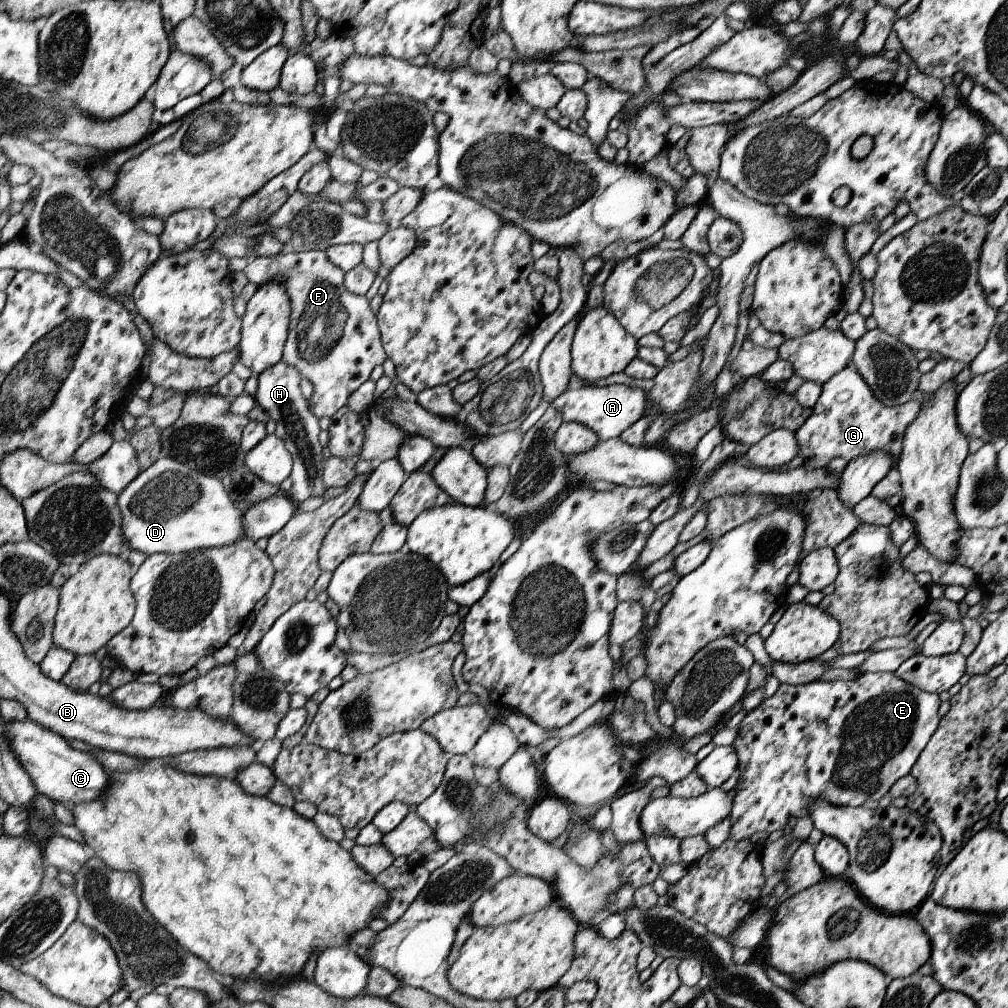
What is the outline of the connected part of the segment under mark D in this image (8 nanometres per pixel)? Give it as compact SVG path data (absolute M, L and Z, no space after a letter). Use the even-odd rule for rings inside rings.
M160 455L156 462L140 472L136 478L118 495L118 506L122 519L123 538L131 550L140 550L144 554L176 554L205 548L235 545L244 539L243 512L234 506L219 478L206 476L192 470L187 464L168 455Z

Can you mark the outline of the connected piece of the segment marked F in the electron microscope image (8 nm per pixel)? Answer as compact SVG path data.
M316 249L298 253L284 251L275 257L250 259L243 270L249 282L258 286L280 281L287 287L291 297L291 322L282 360L312 382L309 409L319 419L338 413L350 394L387 359L379 324L368 300L347 289L345 271L330 264L326 255Z

